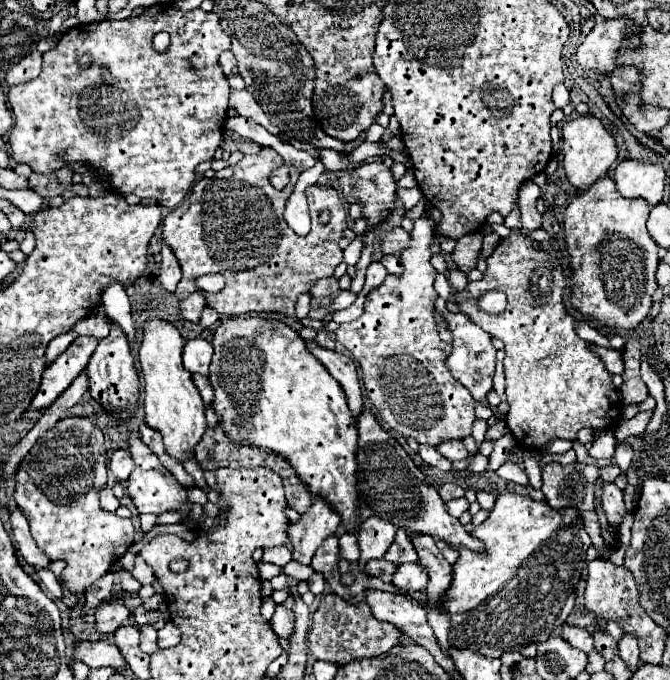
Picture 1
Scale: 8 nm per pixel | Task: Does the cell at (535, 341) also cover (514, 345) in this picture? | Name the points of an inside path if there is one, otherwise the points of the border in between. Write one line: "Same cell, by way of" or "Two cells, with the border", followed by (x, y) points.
Same cell, by way of (527, 353)

